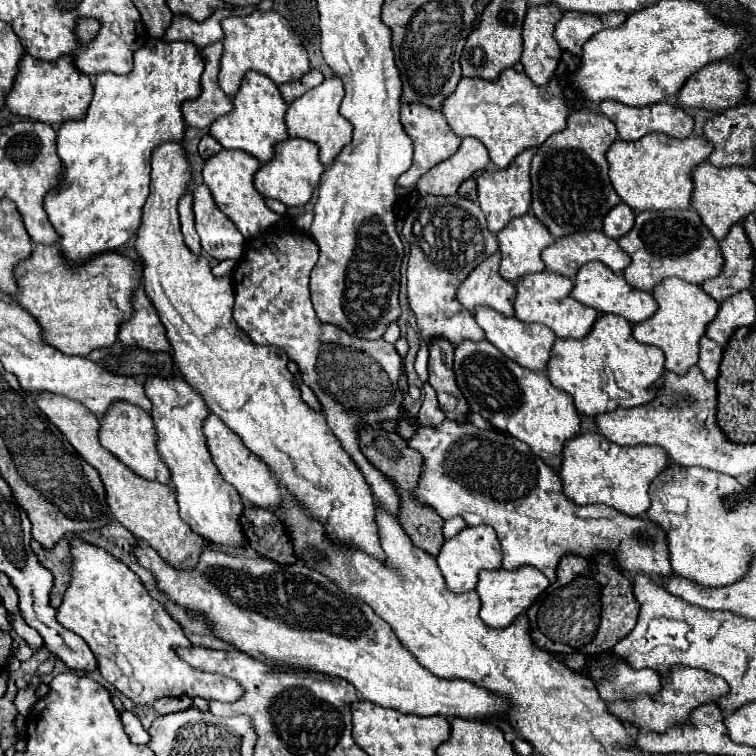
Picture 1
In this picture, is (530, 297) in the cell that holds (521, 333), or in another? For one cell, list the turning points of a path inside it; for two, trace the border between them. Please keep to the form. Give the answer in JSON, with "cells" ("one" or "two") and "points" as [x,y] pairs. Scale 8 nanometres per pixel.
{"cells":"two","points":[[514,316],[516,316],[520,321],[523,321],[527,324],[539,323],[545,325],[546,327],[549,327],[556,334],[557,338]]}

